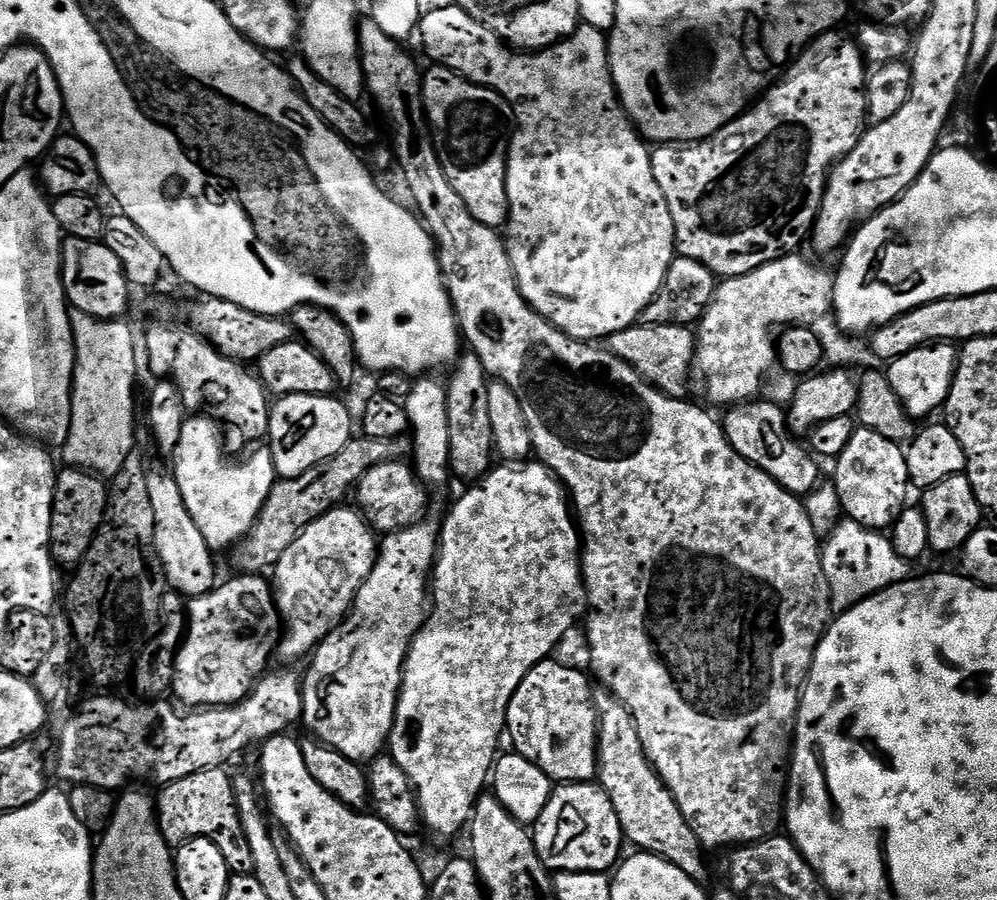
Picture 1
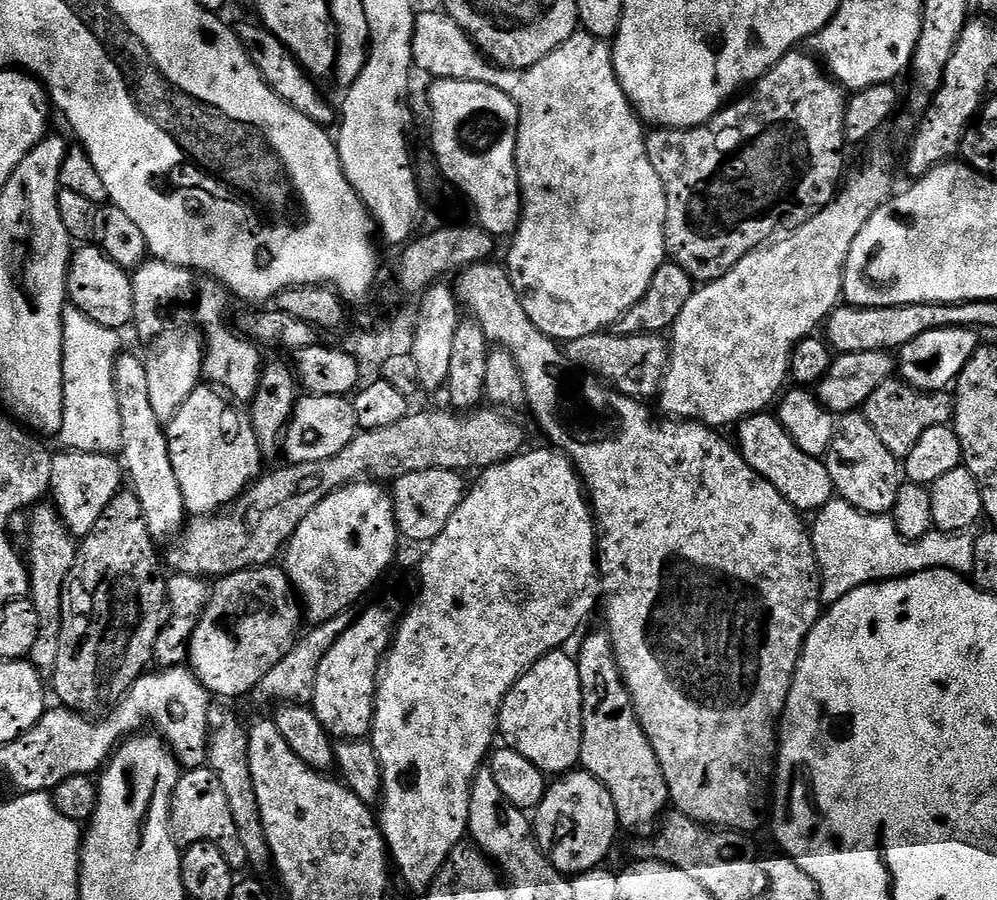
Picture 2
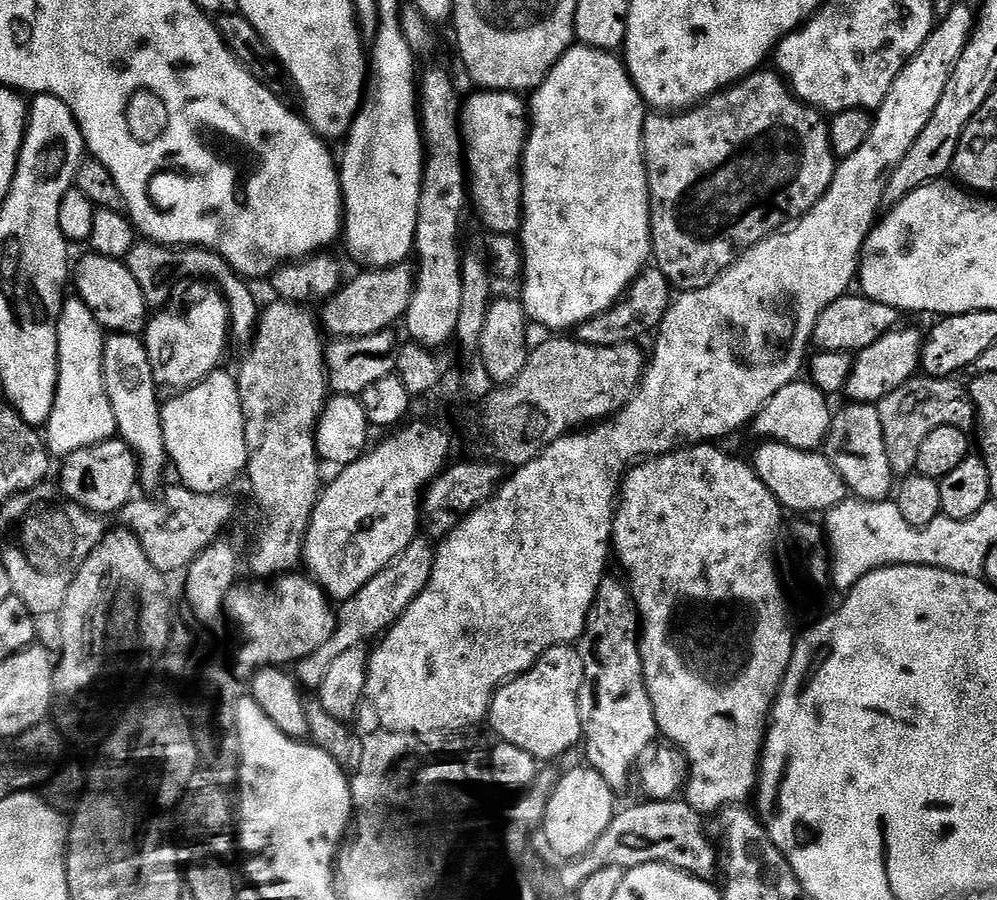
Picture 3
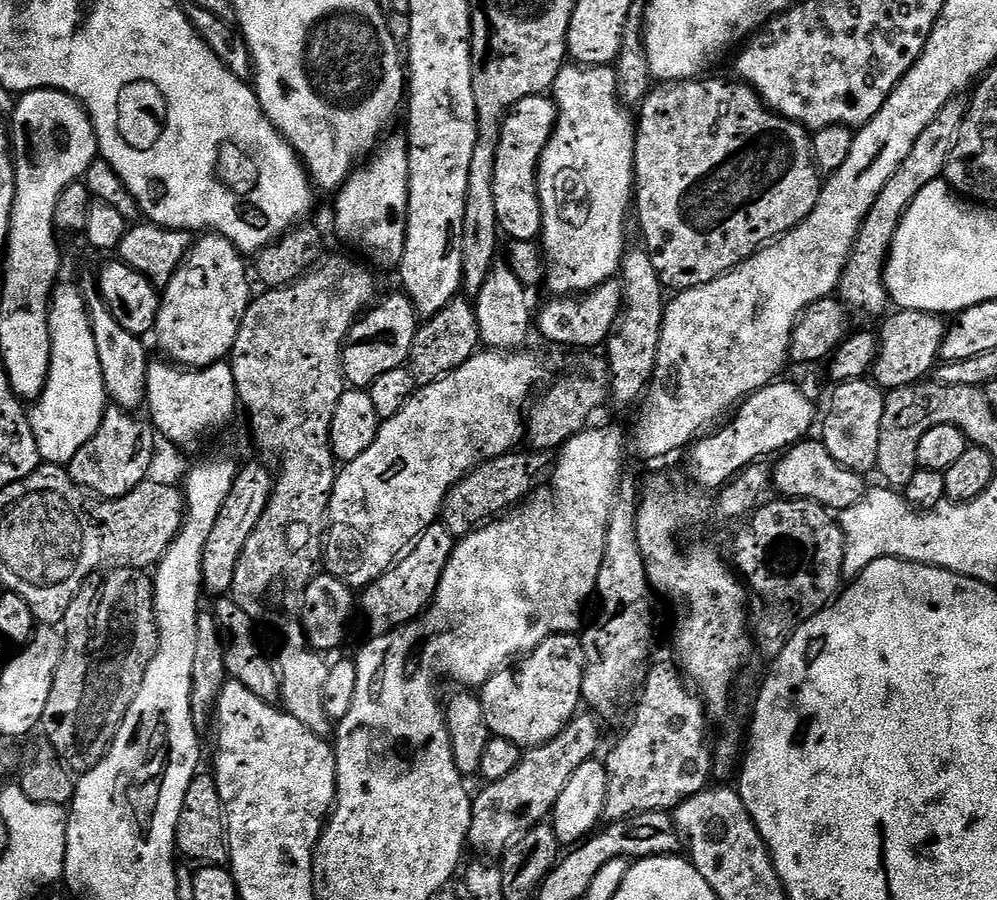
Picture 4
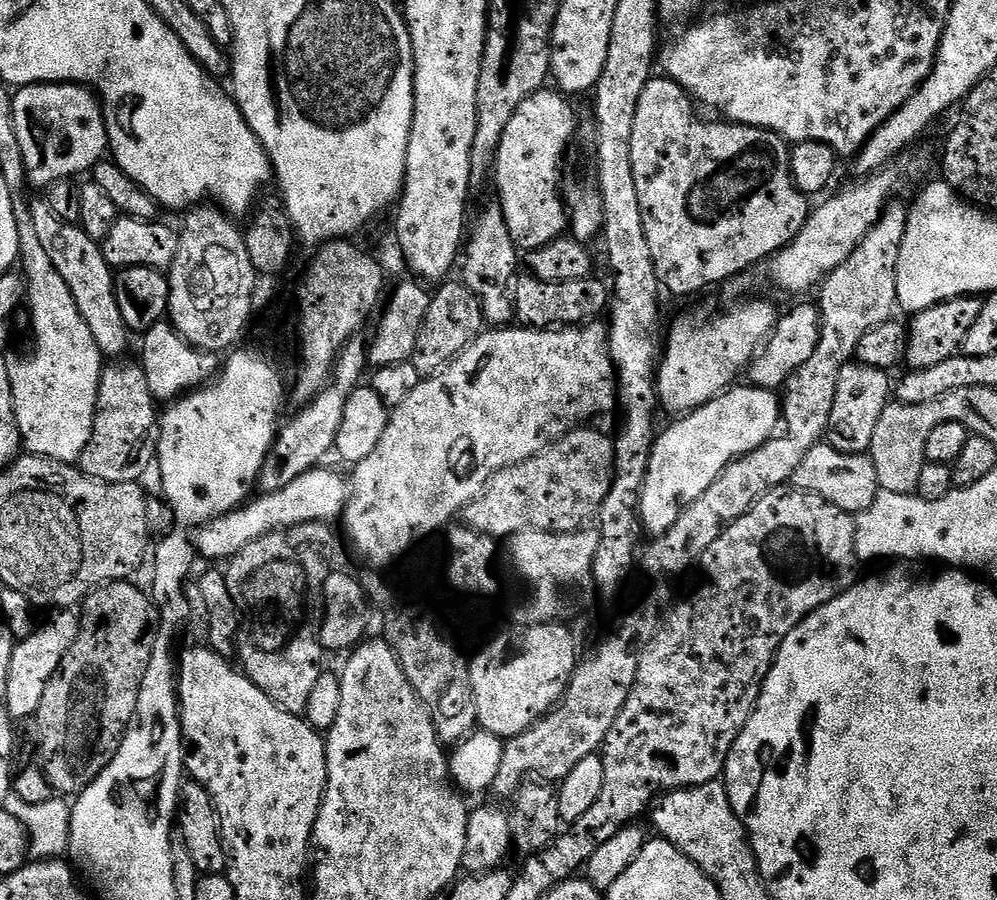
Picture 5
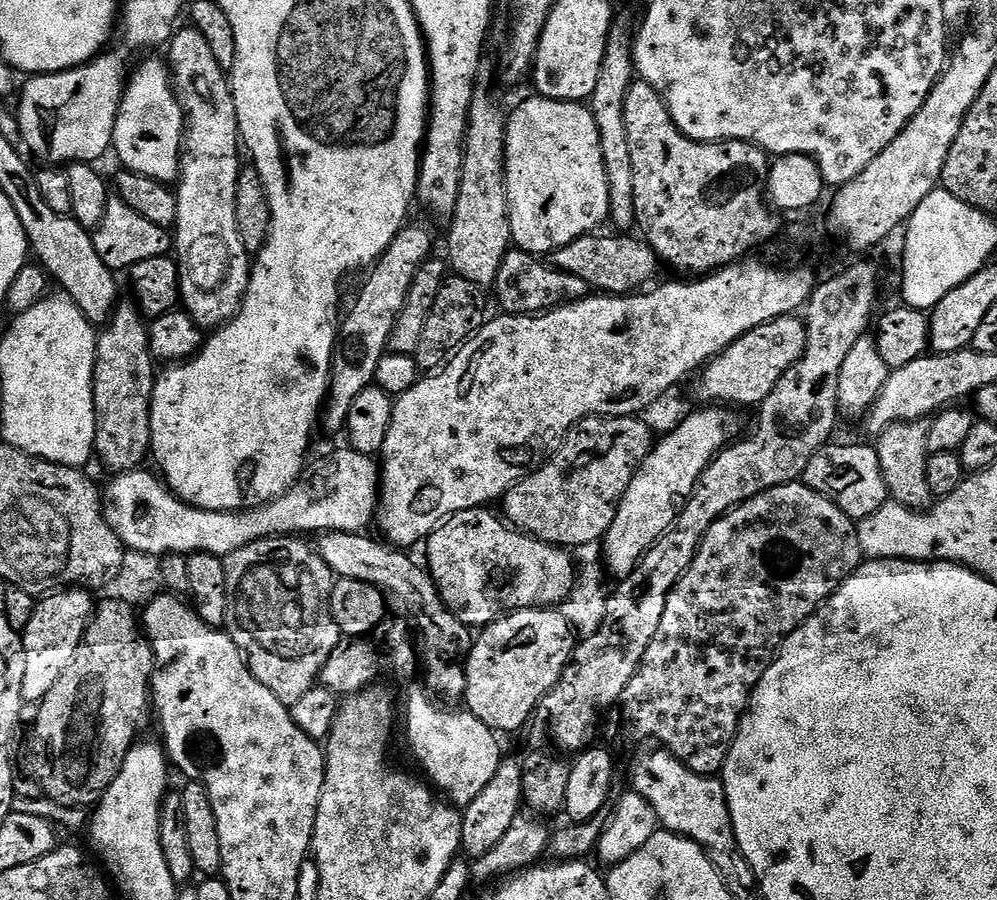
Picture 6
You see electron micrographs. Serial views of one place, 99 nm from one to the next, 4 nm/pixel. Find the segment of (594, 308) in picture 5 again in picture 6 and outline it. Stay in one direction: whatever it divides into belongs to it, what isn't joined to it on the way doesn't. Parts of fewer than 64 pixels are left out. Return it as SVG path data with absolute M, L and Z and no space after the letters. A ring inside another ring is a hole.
M510 250L506 258L502 258L502 266L498 266L498 278L494 285L501 313L509 316L539 316L562 304L585 300L590 295L589 286L582 282L582 278L574 278L574 274L560 272L540 260L543 259L533 253L519 250Z

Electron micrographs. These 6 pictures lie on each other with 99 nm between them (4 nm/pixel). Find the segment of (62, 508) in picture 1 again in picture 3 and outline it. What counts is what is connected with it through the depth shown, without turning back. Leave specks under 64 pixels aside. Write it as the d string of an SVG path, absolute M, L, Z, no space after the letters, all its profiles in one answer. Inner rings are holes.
M113 438L106 442L98 442L94 446L86 446L74 454L63 457L61 464L64 465L60 468L60 480L58 479L60 491L78 506L82 506L88 512L96 513L101 518L108 518L111 512L123 513L126 505L132 503L137 495L140 467L136 455L132 453L132 447L125 440Z

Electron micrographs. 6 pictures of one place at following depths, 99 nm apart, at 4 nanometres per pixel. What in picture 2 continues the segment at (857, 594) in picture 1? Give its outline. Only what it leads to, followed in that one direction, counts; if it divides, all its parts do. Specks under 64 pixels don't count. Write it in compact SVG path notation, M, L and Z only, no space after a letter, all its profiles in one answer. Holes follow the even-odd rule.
M833 498L829 504L815 513L810 524L810 535L816 566L822 581L822 596L834 605L850 590L858 586L874 584L881 580L895 580L912 572L925 572L931 568L945 568L967 577L975 569L973 537L955 532L928 532L921 540L907 540L898 534L891 515L872 516L868 512L850 506L850 502Z

